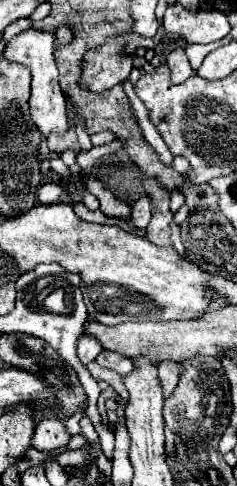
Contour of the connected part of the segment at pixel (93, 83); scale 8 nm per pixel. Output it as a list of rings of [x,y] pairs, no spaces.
[[[114,38],[104,42],[102,46],[88,50],[84,54],[84,72],[80,84],[94,92],[102,92],[112,88],[118,82],[124,82],[132,70],[132,58],[122,54],[124,40]]]

